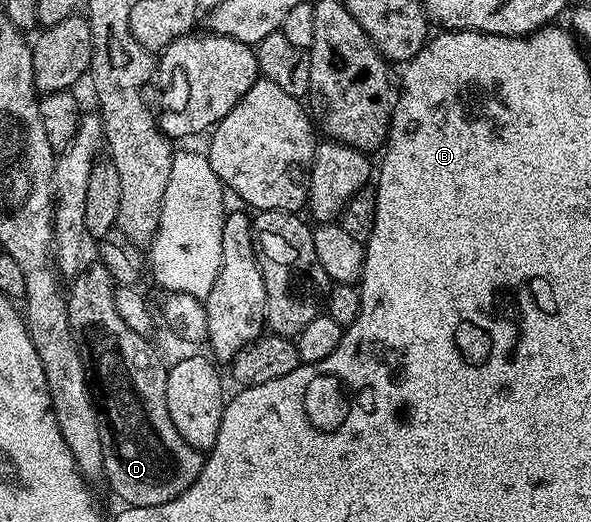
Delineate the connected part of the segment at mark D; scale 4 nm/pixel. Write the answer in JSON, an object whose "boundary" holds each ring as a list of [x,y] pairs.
{"boundary":[[[95,260],[83,266],[79,274],[73,275],[71,282],[74,283],[68,289],[66,301],[70,313],[70,331],[86,369],[94,406],[98,410],[100,444],[104,444],[105,481],[110,481],[111,488],[123,498],[126,506],[168,504],[168,500],[180,497],[196,480],[202,471],[204,454],[183,440],[180,432],[176,432],[176,424],[172,424],[172,416],[168,416],[167,363],[162,363],[157,352],[146,343],[147,335],[132,332],[120,312],[116,312],[116,283],[101,261]]]}

